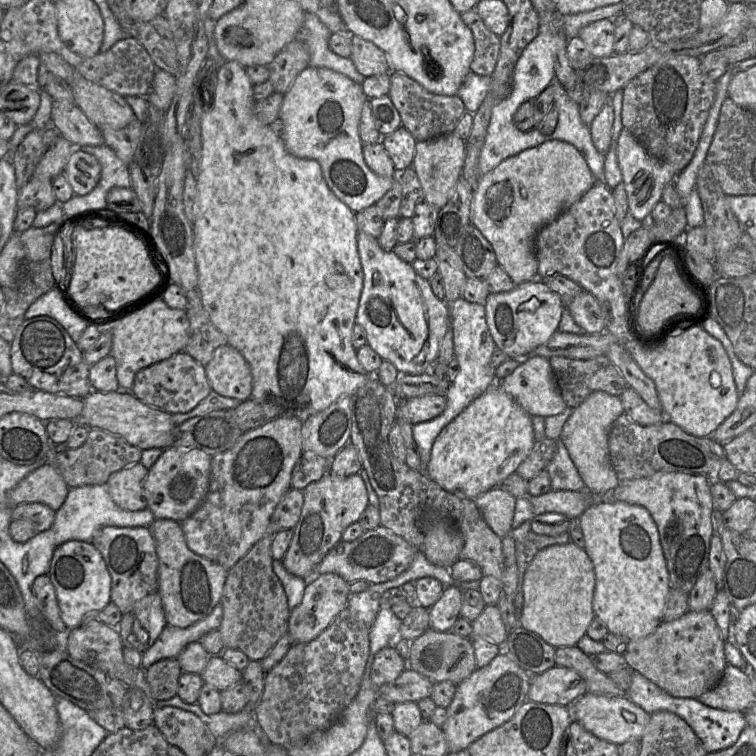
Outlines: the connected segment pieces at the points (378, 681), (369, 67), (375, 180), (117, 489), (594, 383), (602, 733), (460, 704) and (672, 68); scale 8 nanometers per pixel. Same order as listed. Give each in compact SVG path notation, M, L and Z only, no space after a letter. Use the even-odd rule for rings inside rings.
M394 644L381 649L374 657L370 679L378 689L393 682L408 667L407 661L400 656Z
M355 34L350 36L352 43L350 59L360 74L370 77L391 72L387 56L379 47Z
M309 66L284 94L279 116L285 127L287 151L297 158L316 160L328 187L354 213L375 205L395 179L375 174L364 161L359 124L366 100L362 84L333 70Z
M140 462L113 473L107 489L113 502L123 510L140 511L147 508L144 482L148 469Z
M601 355L592 359L575 359L562 356L549 358L556 384L567 407L577 408L591 393L603 391L613 396L620 395L629 387L618 368L606 356Z
M585 693L572 706L572 717L596 737L618 746L632 739L641 739L650 714L634 704L628 697Z
M503 650L488 665L477 667L468 678L457 684L454 698L447 707L447 719L442 726L449 752L467 750L479 737L510 720L518 708L528 700L531 680L530 674L516 664Z
M667 55L633 78L622 93L624 128L651 156L683 170L694 155L716 95L716 81L705 74L700 58Z

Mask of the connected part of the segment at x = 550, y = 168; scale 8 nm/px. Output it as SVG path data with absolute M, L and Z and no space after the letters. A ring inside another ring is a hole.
M549 140L539 146L526 149L503 160L494 169L481 175L473 191L471 223L491 243L498 265L505 270L516 286L538 279L535 239L540 229L556 220L577 202L595 181L583 155L573 145L561 140Z

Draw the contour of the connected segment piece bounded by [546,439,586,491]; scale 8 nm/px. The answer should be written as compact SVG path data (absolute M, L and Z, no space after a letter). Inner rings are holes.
M561 439L557 440L555 454L546 470L550 476L551 489L570 491L583 491L586 489Z

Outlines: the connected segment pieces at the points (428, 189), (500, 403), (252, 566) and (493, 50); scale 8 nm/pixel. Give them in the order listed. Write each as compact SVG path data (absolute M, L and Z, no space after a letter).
M453 133L417 141L412 167L416 172L425 194L425 201L438 209L444 207L451 198L461 177L466 158L465 141Z
M496 381L436 437L426 475L442 489L475 499L516 472L534 445L532 417Z
M291 487L282 497L274 509L269 525L262 536L250 550L239 559L227 572L220 603L223 614L219 631L225 648L232 648L242 651L250 660L260 661L272 649L277 641L288 633L288 619L291 609L287 603L287 597L283 585L273 571L273 558L271 544L275 534L282 529L293 529L299 520L304 503L303 490Z
M475 8L461 13L461 19L471 30L475 43L471 72L480 76L491 76L499 56L500 36L487 28Z

